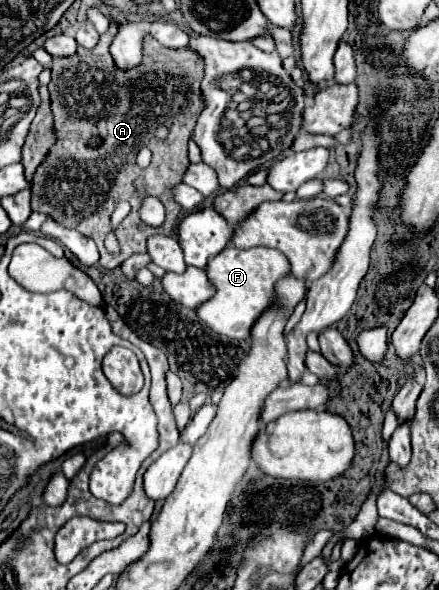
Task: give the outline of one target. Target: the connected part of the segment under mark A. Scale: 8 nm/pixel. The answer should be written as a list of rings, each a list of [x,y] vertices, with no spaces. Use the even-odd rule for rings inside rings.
[[[112,21],[108,31],[104,35],[100,35],[100,41],[94,49],[84,49],[80,47],[76,55],[72,57],[62,57],[62,59],[52,59],[52,79],[48,83],[48,91],[50,91],[50,101],[52,101],[52,109],[54,109],[54,129],[56,129],[56,143],[54,147],[50,147],[46,159],[38,165],[38,171],[34,173],[32,179],[32,211],[44,213],[48,217],[52,217],[56,223],[76,229],[82,235],[94,239],[94,243],[100,249],[100,265],[106,269],[114,269],[118,265],[122,265],[124,259],[128,259],[132,253],[142,253],[146,251],[146,237],[152,235],[154,231],[158,233],[174,233],[174,225],[182,215],[180,205],[174,203],[170,187],[178,185],[182,181],[182,175],[188,167],[188,139],[194,131],[196,119],[202,111],[202,99],[200,99],[200,81],[202,81],[202,61],[198,59],[198,55],[194,51],[190,51],[188,47],[184,49],[166,49],[162,47],[154,37],[146,35],[144,37],[144,57],[142,63],[138,67],[132,69],[118,69],[112,55],[110,55],[110,43],[114,41],[114,37],[120,31],[120,23]],[[158,125],[166,125],[170,127],[170,135],[164,141],[156,141],[152,137],[152,131]],[[90,135],[102,135],[102,145],[92,149],[86,145],[86,139]],[[140,147],[148,147],[152,151],[152,161],[146,169],[136,167],[134,157],[138,153]],[[136,177],[144,177],[144,189],[138,191],[134,187]],[[144,195],[156,195],[164,207],[166,207],[166,221],[162,227],[154,229],[148,225],[142,225],[138,221],[138,207]],[[120,201],[128,201],[132,205],[130,215],[120,223],[120,227],[116,229],[118,233],[118,243],[120,243],[120,253],[112,255],[108,253],[108,249],[104,247],[104,239],[110,231],[114,231],[110,227],[110,215],[116,207],[116,203]]]

